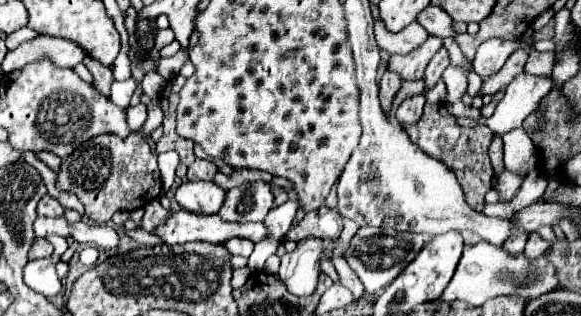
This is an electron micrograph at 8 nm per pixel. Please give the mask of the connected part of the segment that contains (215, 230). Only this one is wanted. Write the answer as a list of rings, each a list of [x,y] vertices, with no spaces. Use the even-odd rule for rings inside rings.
[[[189,211],[171,213],[155,231],[165,245],[187,243],[187,241],[207,241],[225,243],[233,237],[245,237],[251,241],[261,241],[265,237],[263,223],[225,223],[219,215],[195,215]]]

